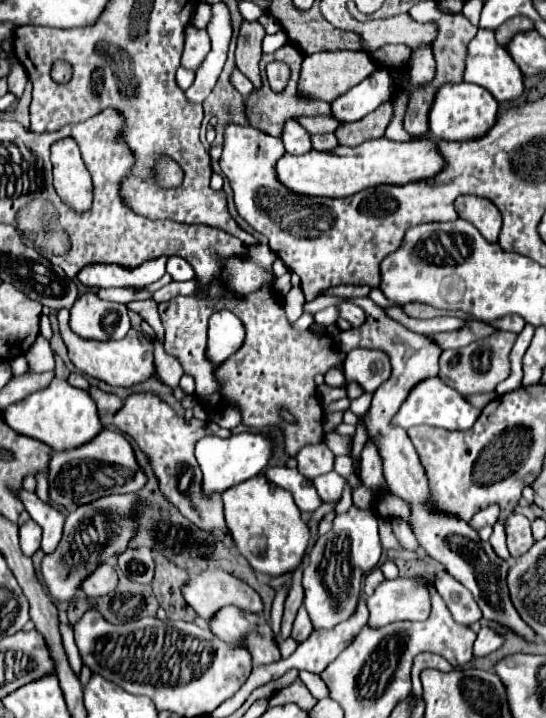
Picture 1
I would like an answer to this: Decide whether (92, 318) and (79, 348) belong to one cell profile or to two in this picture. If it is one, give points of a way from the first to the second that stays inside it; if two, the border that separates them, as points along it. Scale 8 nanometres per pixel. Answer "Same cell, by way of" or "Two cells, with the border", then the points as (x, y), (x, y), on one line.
Two cells, with the border (69, 310), (68, 322), (70, 329), (82, 339), (94, 340), (95, 342), (120, 340), (129, 333), (131, 328)

